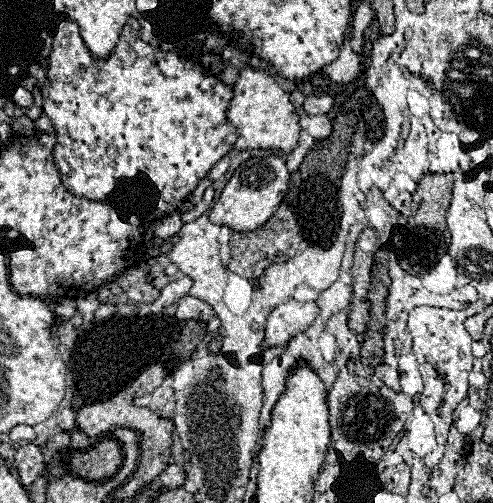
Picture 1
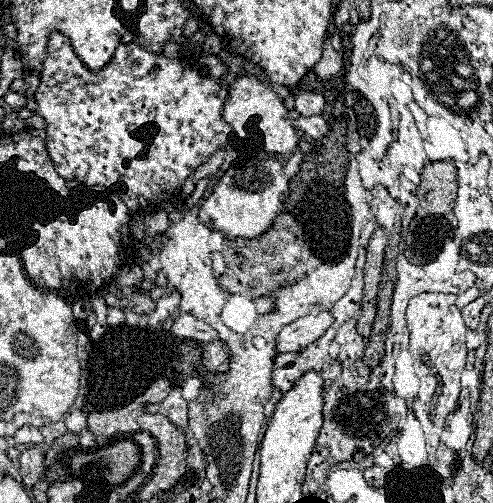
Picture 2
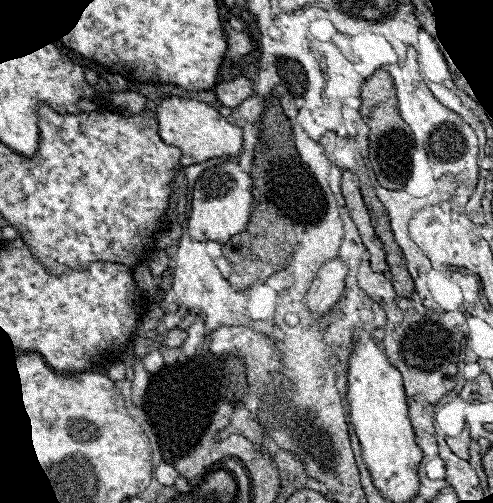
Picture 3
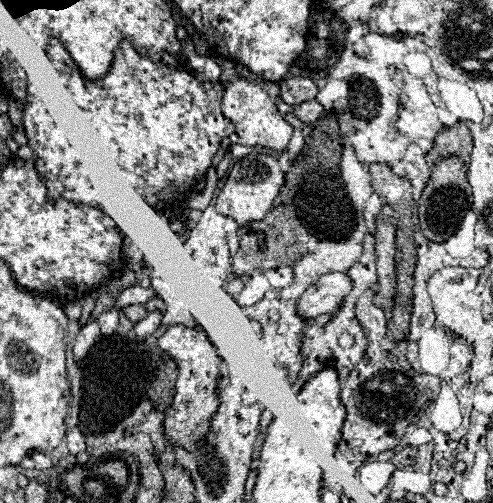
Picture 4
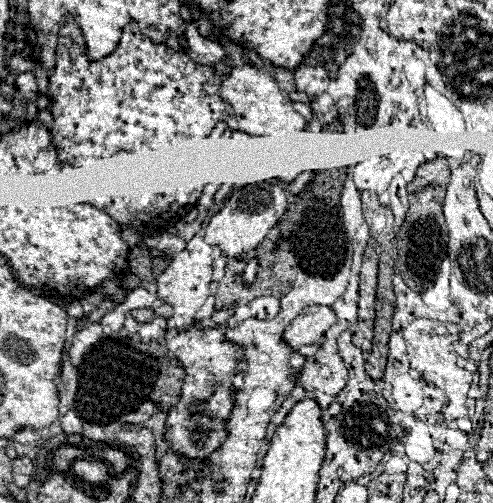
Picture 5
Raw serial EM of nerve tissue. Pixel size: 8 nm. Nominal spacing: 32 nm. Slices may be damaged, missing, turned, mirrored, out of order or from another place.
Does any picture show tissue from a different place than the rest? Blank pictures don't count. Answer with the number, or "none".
none

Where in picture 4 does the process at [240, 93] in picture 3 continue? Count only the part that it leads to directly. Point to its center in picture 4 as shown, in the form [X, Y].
[295, 92]

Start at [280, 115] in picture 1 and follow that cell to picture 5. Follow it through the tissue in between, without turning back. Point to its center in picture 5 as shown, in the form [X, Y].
[262, 110]

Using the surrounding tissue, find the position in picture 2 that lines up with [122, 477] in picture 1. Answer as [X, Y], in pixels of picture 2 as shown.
[138, 481]

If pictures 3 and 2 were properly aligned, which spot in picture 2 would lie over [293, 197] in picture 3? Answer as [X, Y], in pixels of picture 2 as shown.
[321, 228]

